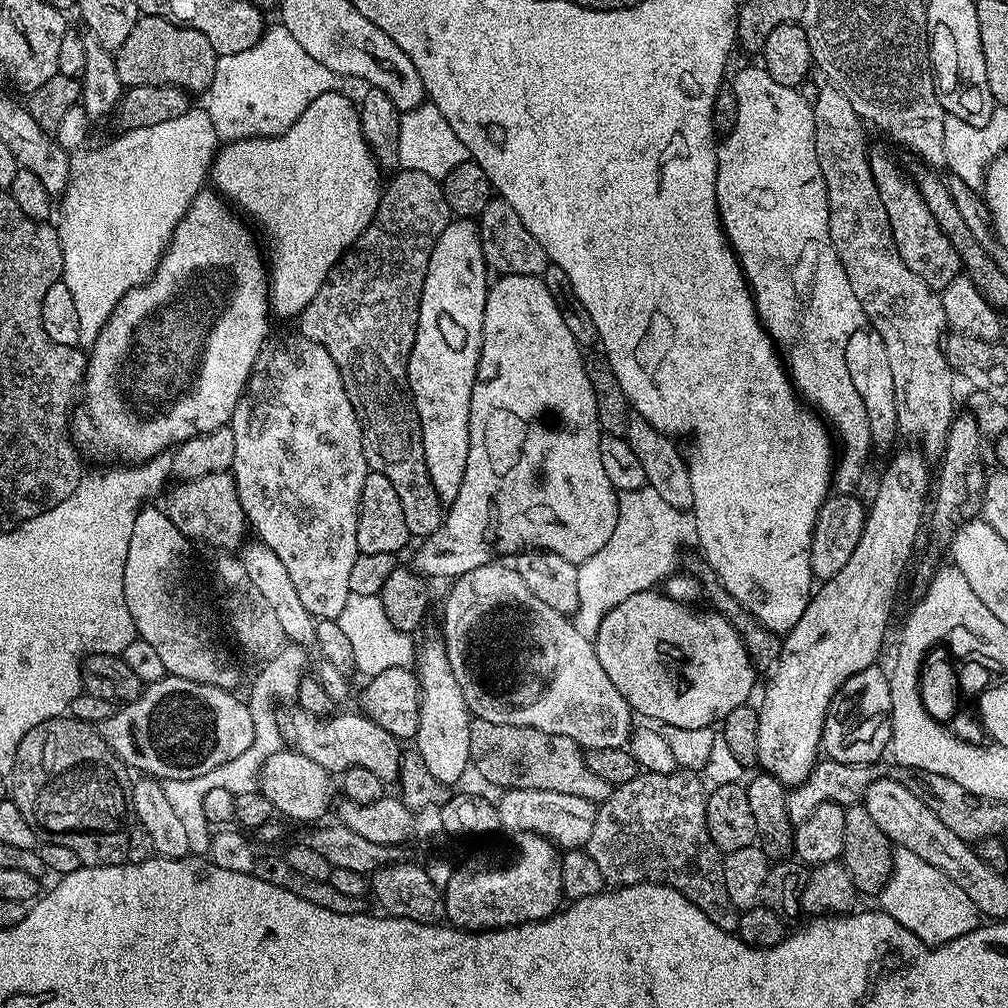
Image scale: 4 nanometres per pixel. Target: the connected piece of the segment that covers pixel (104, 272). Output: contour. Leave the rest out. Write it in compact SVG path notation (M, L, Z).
M192 106L182 118L170 118L170 122L158 122L158 126L130 128L119 135L117 140L101 148L89 147L71 157L68 189L58 204L59 216L61 212L58 231L64 263L62 283L70 286L78 313L80 344L84 346L90 346L98 338L120 299L152 277L178 222L205 187L218 151L214 122L210 122L203 107Z

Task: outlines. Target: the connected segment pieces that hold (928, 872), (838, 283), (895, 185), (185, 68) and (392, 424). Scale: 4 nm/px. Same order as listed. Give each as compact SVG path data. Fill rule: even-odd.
M905 848L895 849L892 875L884 889L878 893L879 900L879 907L894 922L904 926L910 934L929 946L945 944L962 934L970 934L982 920L974 902L970 902L966 894L962 894L958 886L946 878L946 874L942 874L942 870L934 870L930 862L922 862L922 858L910 854L910 850Z
M762 66L742 69L730 88L736 93L738 118L734 130L719 141L716 150L720 222L740 262L744 279L752 289L752 301L757 304L756 312L764 329L786 357L786 367L797 393L813 404L811 407L827 421L838 440L840 435L844 443L842 455L853 466L860 466L874 445L870 422L866 422L866 406L858 390L854 390L854 382L850 382L850 370L846 370L846 342L850 342L850 334L865 327L866 321L862 302L854 298L850 278L846 278L846 270L842 270L842 262L830 238L830 210L826 182L814 146L812 106L806 103L799 90L774 82Z
M873 143L868 149L868 161L879 197L886 206L891 234L894 235L894 244L898 247L902 262L931 289L943 291L954 278L961 275L960 255L954 250L953 243L934 214L930 213L915 181L904 174L891 152L884 145Z
M141 15L140 21L134 26L134 30L130 30L126 42L122 42L122 46L115 49L114 55L118 78L124 83L125 89L138 86L142 82L150 84L167 82L169 85L183 88L189 94L195 94L195 92L204 94L212 85L214 66L218 54L214 50L214 46L210 46L210 38L206 38L206 34L177 21L164 20L161 16Z
M409 168L397 173L389 184L387 181L386 191L370 226L345 252L328 275L322 290L314 294L310 306L300 313L298 332L310 342L318 342L334 358L346 386L346 394L354 406L356 417L360 419L362 450L366 454L369 469L390 478L402 502L406 526L413 538L419 538L432 536L444 528L446 505L438 498L438 490L434 490L434 482L430 482L430 474L426 470L420 419L412 404L412 394L408 391L408 359L416 341L422 286L430 254L442 230L446 230L450 213L441 181L430 178L430 174Z

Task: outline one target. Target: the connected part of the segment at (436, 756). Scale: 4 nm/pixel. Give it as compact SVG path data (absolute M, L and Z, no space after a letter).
M443 639L419 645L414 671L420 683L420 725L414 741L415 751L422 754L426 770L430 770L438 782L455 786L470 768L470 713L466 698L462 698L462 686L458 686L458 678L454 678L454 670L450 670Z

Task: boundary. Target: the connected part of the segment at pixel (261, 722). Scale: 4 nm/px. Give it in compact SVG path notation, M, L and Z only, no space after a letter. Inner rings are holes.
M288 642L278 655L273 656L261 667L264 669L260 672L260 693L250 700L254 720L254 740L244 754L218 766L217 769L210 770L209 773L199 775L198 778L190 778L186 781L163 781L166 799L174 809L174 814L182 818L182 826L186 826L186 838L190 838L193 853L204 854L208 851L210 825L206 814L202 814L202 801L206 798L206 793L217 788L225 788L234 793L253 791L257 787L260 768L266 762L266 758L270 758L270 754L278 754L285 747L286 737L280 731L280 720L272 707L275 706L276 700L295 701L296 687L309 671L308 652L309 649L305 645L299 642Z

